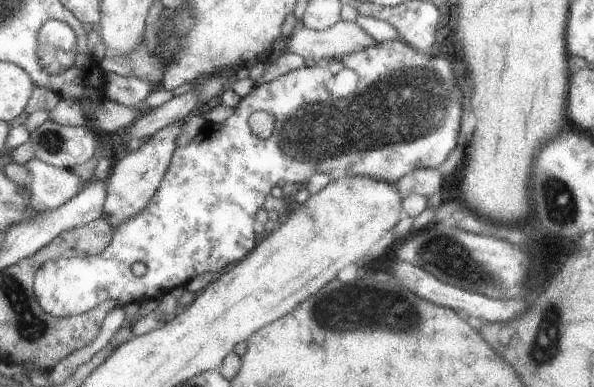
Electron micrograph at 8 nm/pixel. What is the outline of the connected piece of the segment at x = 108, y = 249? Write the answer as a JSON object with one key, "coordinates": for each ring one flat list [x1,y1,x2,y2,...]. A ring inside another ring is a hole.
{"coordinates":[[383,40,372,43,366,49,360,49,360,51,336,57,336,59,324,57,315,61,310,67,304,65,299,69,290,70,276,77,276,79,256,85,246,96,239,99,238,104,236,107,233,107,228,119,213,124,206,122,198,135,188,145,174,149,168,167,165,169,156,191,150,197,150,201,144,205,144,209,140,213,136,213,134,217,130,217,130,219,122,221,120,225,116,225,116,229,113,229,111,232,108,245,100,253,81,258,59,257,45,261,40,265,33,273,33,296,36,303,38,303,44,313,63,318,84,313,84,311,92,309,92,307,104,300,114,300,117,301,118,305,124,305,132,301,142,302,149,299,160,299,167,292,173,291,178,287,183,288,190,279,200,273,210,272,214,276,217,276,229,265,244,257,255,246,256,241,254,239,254,231,252,231,255,211,258,211,262,207,264,199,270,193,270,189,278,181,291,182,292,184,306,184,308,177,314,173,326,173,332,180,338,179,338,177,356,176,372,177,376,181,396,183,400,177,404,177,406,173,412,173,414,169,437,168,440,161,444,161,446,155,456,145,456,133,458,133,458,121,460,121,460,105,458,105,458,101,460,101,460,93,454,87,454,77,452,77,450,61,446,61,444,56,434,49,425,52,416,51,416,49,412,49,410,45,406,45,400,40],[255,111,264,111,264,113,270,113,274,117,272,131,266,139,260,139,260,137,247,132,247,117],[134,263,142,263,142,267,144,267,144,273,140,273,140,277,136,277,132,272,132,265]]}

